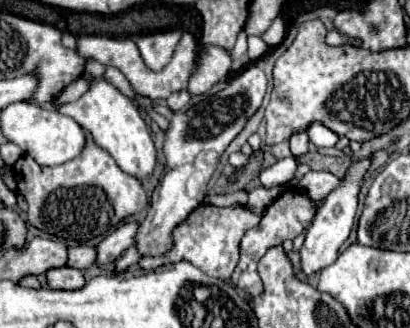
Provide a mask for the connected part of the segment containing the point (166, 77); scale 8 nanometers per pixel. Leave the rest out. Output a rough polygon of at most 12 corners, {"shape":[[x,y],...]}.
{"shape":[[183,33],[153,73],[131,39],[77,37],[77,55],[119,69],[153,101],[187,89],[197,41]]}

